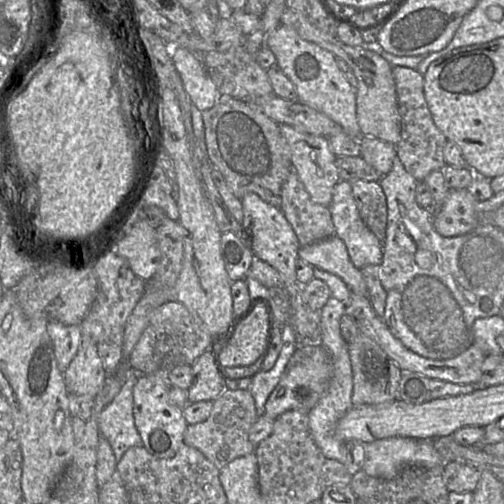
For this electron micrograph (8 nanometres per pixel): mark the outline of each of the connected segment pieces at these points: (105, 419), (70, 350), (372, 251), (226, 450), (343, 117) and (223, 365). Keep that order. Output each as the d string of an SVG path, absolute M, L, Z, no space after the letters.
M130 367L121 390L97 418L99 431L109 442L116 462L130 447L143 445L133 414L133 389L138 377L138 373Z
M49 321L47 332L54 343L54 352L59 369L64 372L76 356L82 343L79 325L65 325Z
M340 180L334 188L329 209L335 227L335 235L346 245L350 260L355 267L362 269L371 264L379 266L383 260L383 244L363 222L352 191L351 182L346 180Z
M226 389L213 401L212 411L205 421L188 425L184 443L199 450L218 469L221 469L236 458L255 452L256 446L249 440L249 433L257 418L255 399L249 390Z
M282 24L268 36L267 46L274 53L277 65L294 84L301 102L329 117L348 136L358 138L361 135L355 89L339 69L332 52L302 39L296 31Z
M256 304L238 324L230 343L216 356L220 371L226 378L245 378L261 371L261 356L267 332L266 309Z

